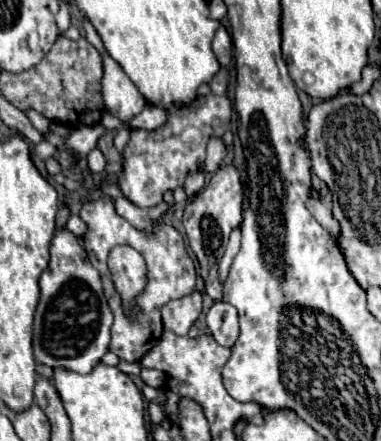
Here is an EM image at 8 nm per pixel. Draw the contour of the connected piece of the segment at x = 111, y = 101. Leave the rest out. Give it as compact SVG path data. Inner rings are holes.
M86 19L82 23L84 23L88 43L98 49L98 53L102 55L102 61L104 61L104 77L102 77L104 105L106 105L108 113L112 113L114 117L120 117L122 121L130 121L134 115L138 115L144 109L146 99L140 95L140 91L130 81L130 77L122 71L122 67L106 53L102 39L98 37L92 23Z

